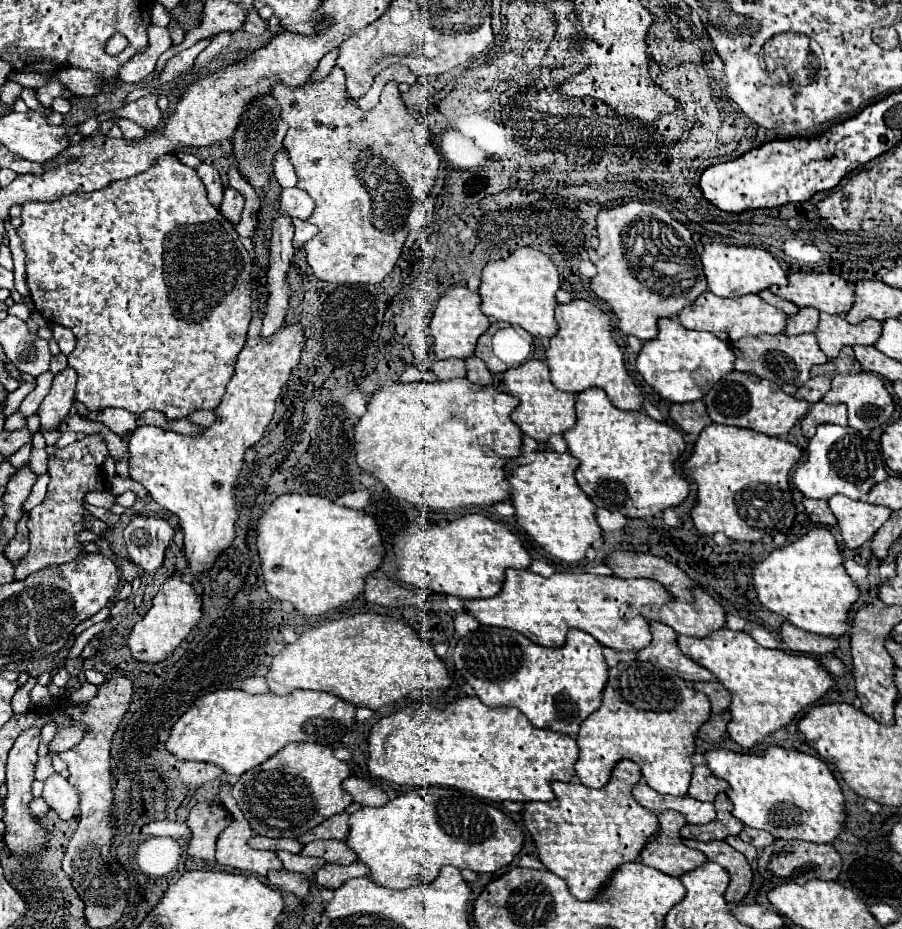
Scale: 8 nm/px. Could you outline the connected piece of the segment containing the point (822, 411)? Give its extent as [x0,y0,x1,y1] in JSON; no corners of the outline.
[801,402,847,438]

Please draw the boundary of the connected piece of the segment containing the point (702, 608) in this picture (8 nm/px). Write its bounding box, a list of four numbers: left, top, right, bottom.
[643,588,725,638]

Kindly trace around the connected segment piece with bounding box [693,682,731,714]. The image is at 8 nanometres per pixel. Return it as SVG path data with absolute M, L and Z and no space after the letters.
M695 682L693 688L701 690L703 694L709 696L713 714L721 714L721 712L729 710L729 706L731 706L731 694L725 690L725 686L721 682Z

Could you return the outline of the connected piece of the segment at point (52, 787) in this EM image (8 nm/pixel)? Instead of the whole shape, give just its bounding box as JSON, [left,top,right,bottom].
[41,772,81,820]

